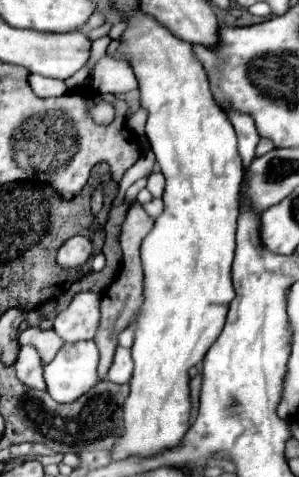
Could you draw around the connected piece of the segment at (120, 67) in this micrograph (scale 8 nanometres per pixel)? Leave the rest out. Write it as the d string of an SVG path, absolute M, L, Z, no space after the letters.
M106 54L92 70L92 86L102 94L118 94L136 90L136 76L128 62L116 62L110 54Z

